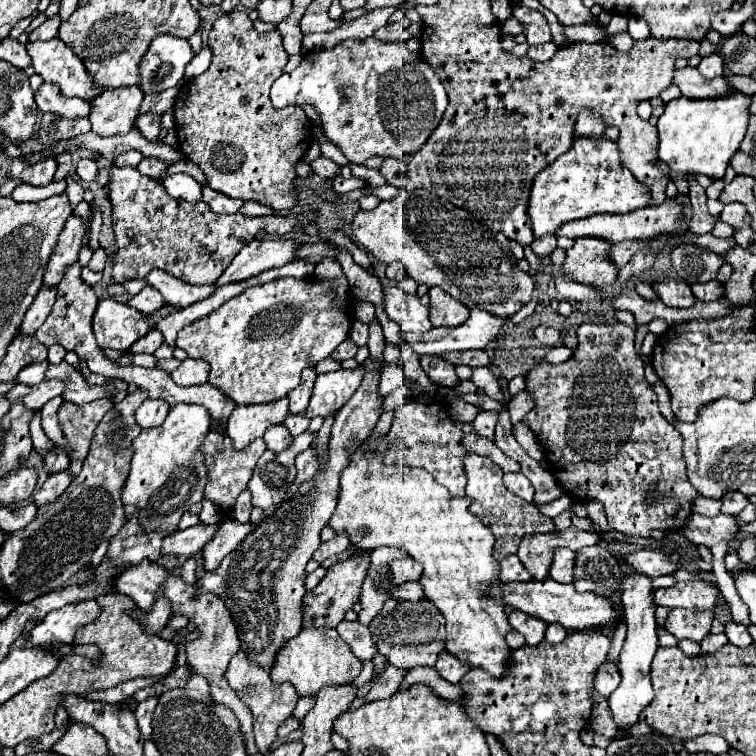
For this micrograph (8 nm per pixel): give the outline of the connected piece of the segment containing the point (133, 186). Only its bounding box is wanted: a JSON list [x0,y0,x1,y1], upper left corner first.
[111,167,313,285]

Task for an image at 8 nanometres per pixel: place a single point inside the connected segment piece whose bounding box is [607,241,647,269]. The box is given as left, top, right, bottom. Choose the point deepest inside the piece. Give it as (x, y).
(621, 253)

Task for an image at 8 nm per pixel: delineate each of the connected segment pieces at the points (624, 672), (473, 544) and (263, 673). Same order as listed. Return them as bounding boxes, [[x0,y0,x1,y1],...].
[[609,571,659,739],[329,435,511,677],[225,651,297,755]]

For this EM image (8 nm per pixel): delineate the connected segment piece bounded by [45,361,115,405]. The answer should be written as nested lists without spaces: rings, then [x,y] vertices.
[[[61,363],[61,365],[49,365],[45,379],[61,379],[67,383],[67,393],[63,393],[65,401],[71,401],[75,405],[85,405],[89,401],[95,399],[103,399],[103,397],[113,397],[115,395],[115,387],[113,385],[89,385],[87,379],[69,363]]]

